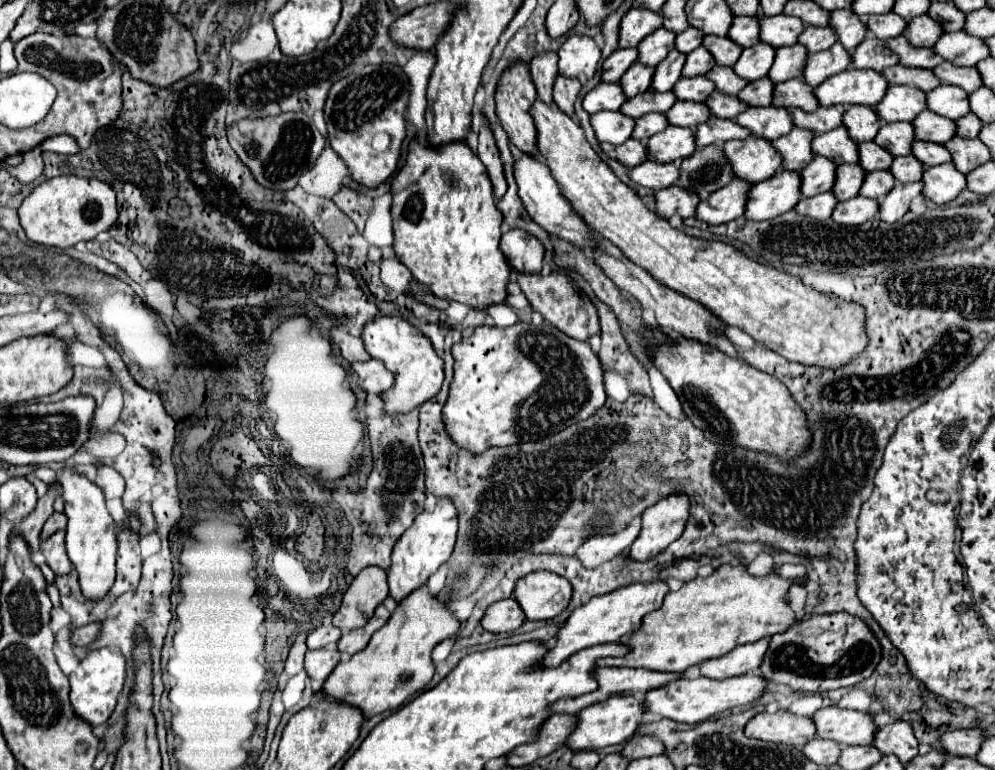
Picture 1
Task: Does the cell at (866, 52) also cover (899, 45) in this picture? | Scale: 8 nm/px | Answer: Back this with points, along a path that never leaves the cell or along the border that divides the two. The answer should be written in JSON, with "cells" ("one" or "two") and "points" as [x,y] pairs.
{"cells":"two","points":[[885,41],[886,48],[889,48],[892,52],[894,52],[896,56],[898,56],[899,63]]}

